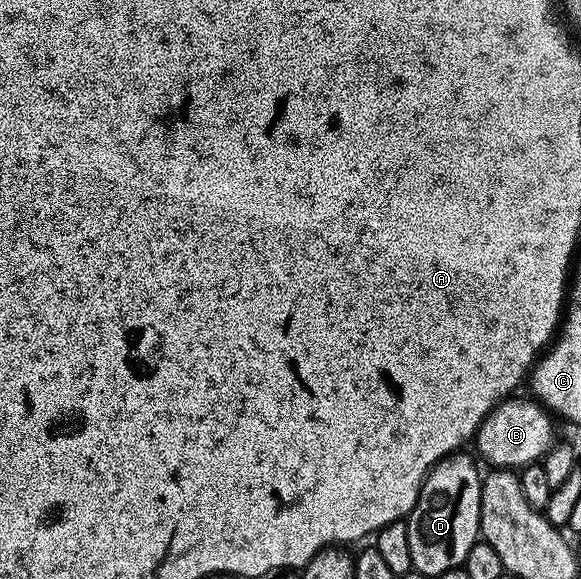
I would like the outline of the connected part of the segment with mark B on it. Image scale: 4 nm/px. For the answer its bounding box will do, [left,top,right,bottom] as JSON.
[474,398,557,470]

